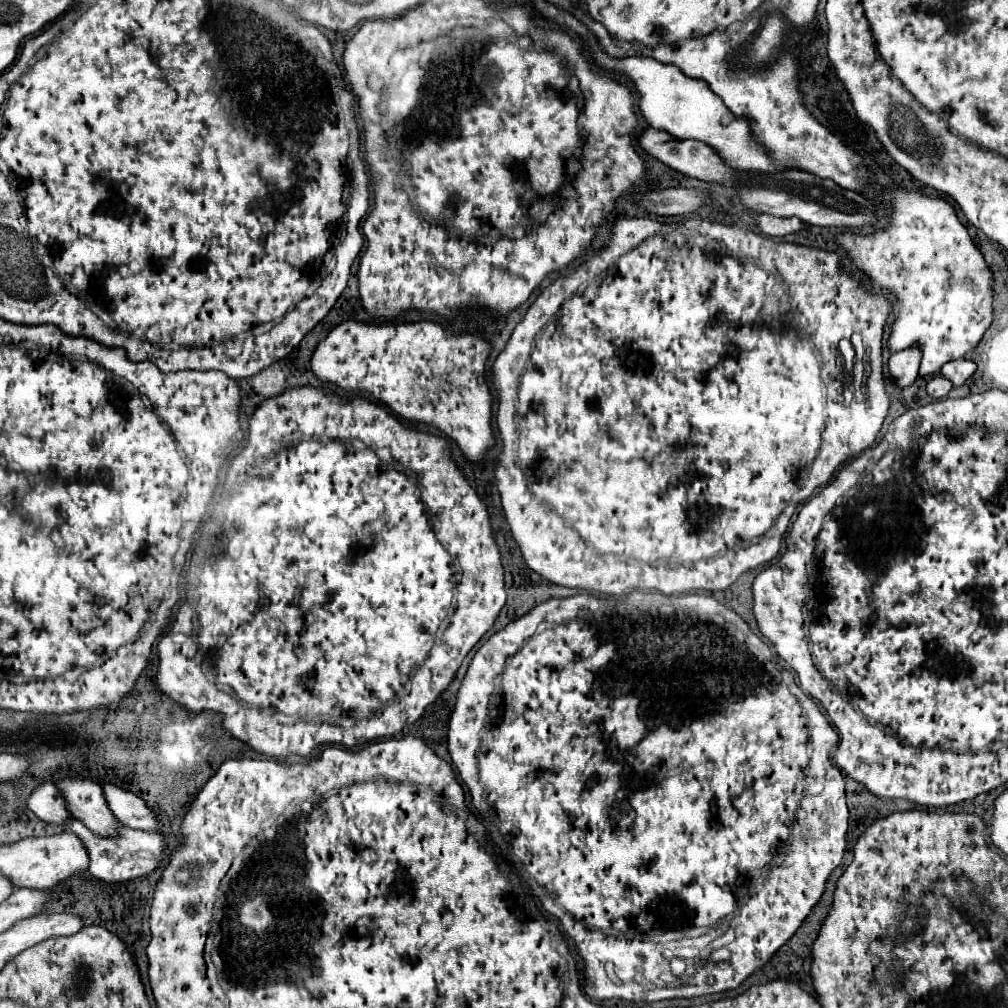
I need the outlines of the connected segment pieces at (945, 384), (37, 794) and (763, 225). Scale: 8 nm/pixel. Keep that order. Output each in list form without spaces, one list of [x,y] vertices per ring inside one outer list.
[[[936,373],[936,375],[928,381],[926,387],[928,387],[928,389],[926,389],[928,395],[932,395],[934,399],[944,399],[954,385],[952,385],[952,381],[948,381],[942,373]]]
[[[42,783],[28,797],[28,809],[34,811],[42,821],[54,825],[68,825],[74,819],[74,815],[66,807],[62,791],[54,783]]]
[[[758,215],[758,227],[768,237],[784,237],[792,233],[800,233],[806,225],[798,217],[772,217],[772,215]]]

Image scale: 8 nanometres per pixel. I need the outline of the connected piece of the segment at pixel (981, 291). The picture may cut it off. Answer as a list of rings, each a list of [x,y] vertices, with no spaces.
[[[888,187],[881,195],[881,206],[888,210],[888,224],[883,230],[876,230],[868,236],[842,232],[837,237],[838,245],[845,250],[852,267],[862,269],[870,277],[872,287],[890,289],[898,295],[898,319],[890,335],[890,349],[900,351],[914,343],[922,347],[920,375],[932,375],[948,361],[964,357],[982,339],[984,331],[992,323],[992,273],[982,257],[982,253],[972,243],[966,227],[958,221],[954,209],[948,201],[940,197],[926,197],[916,191]]]

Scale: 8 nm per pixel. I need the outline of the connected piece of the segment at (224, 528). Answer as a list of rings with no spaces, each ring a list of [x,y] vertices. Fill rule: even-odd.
[[[290,387],[276,397],[262,401],[254,409],[248,421],[246,442],[246,447],[239,450],[228,463],[227,477],[220,490],[220,501],[212,505],[210,517],[202,521],[200,539],[194,543],[192,557],[186,565],[181,604],[174,613],[170,631],[158,640],[158,689],[192,715],[198,715],[202,711],[222,713],[224,731],[228,731],[234,739],[250,745],[254,751],[270,757],[284,759],[290,753],[296,753],[310,759],[318,755],[322,745],[340,745],[352,749],[368,741],[398,735],[404,725],[412,725],[424,713],[424,709],[448,689],[468,651],[484,637],[486,631],[492,629],[506,603],[500,549],[492,537],[492,523],[486,505],[478,497],[476,489],[468,483],[466,475],[454,463],[450,441],[446,437],[432,437],[432,433],[406,425],[406,421],[400,421],[388,413],[386,407],[366,397],[340,397],[338,393],[322,387]],[[382,445],[388,445],[394,459],[416,473],[418,483],[424,487],[422,493],[428,511],[422,503],[418,483],[404,471],[398,471],[396,467],[380,461],[374,449],[380,449]]]

